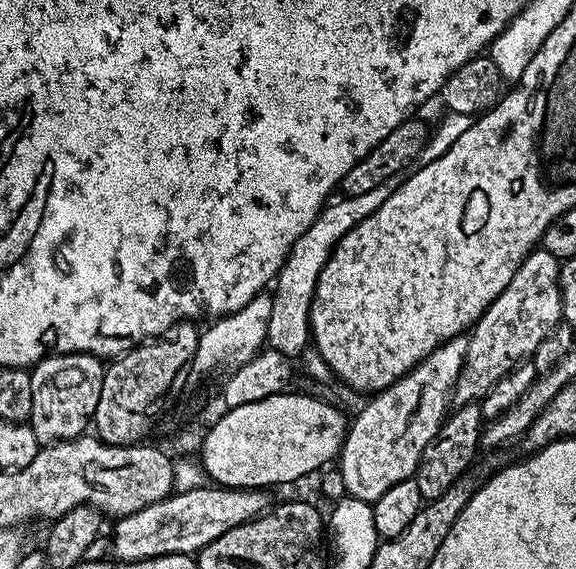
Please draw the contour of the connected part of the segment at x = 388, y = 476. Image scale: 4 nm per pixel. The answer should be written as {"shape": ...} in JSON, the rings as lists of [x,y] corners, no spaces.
{"shape":[[[461,336],[443,342],[407,376],[369,397],[360,415],[351,419],[338,455],[338,468],[346,484],[347,497],[374,503],[378,496],[394,488],[394,484],[402,484],[402,480],[415,475],[422,452],[426,452],[426,444],[434,440],[449,413],[448,401],[453,401],[468,341],[467,337]]]}

